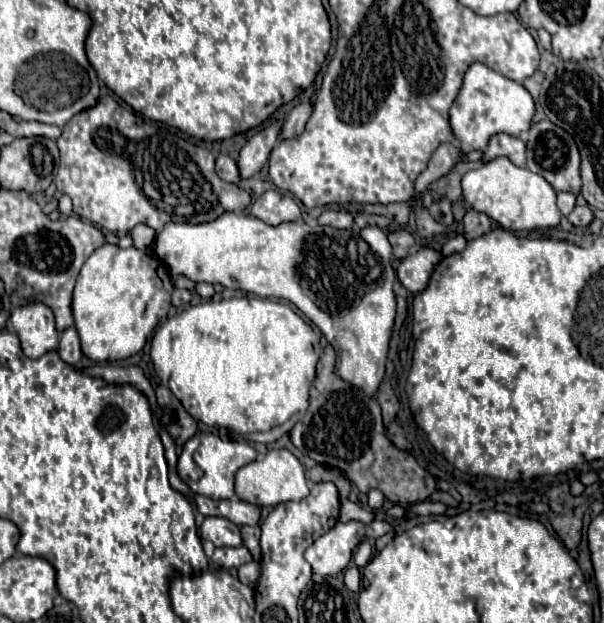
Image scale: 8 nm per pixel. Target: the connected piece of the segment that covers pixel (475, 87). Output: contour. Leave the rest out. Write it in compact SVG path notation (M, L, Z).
M472 63L464 75L462 89L450 107L450 127L458 139L458 149L462 155L486 149L486 141L496 133L508 133L518 137L530 129L534 117L532 95L516 81L496 73L484 63Z

